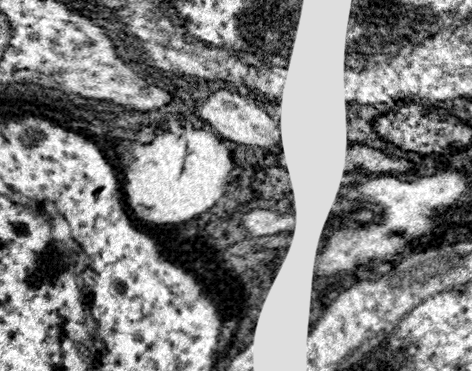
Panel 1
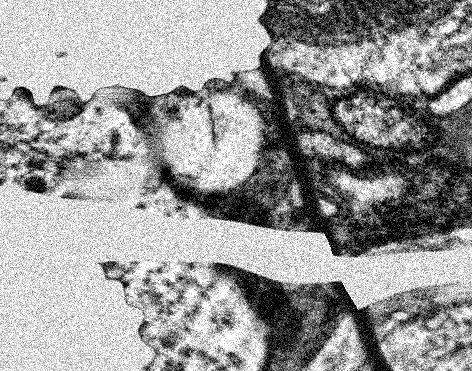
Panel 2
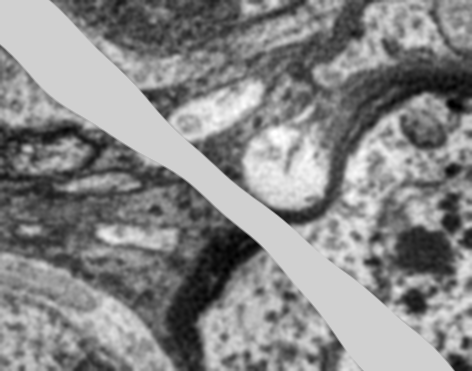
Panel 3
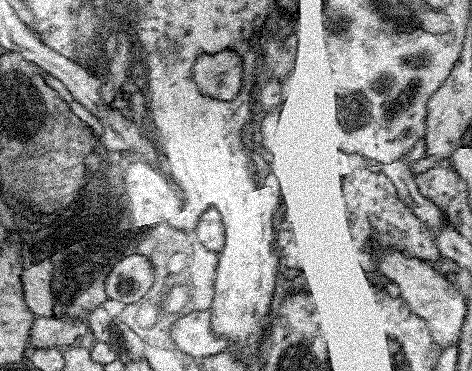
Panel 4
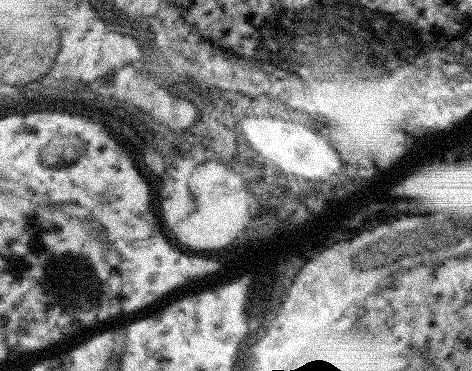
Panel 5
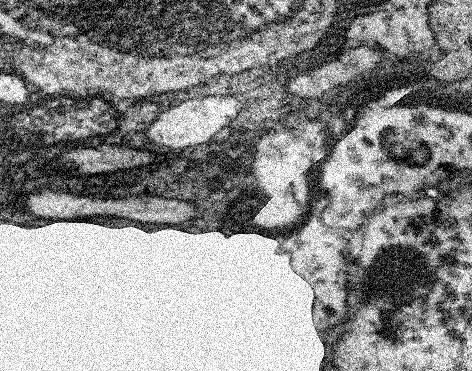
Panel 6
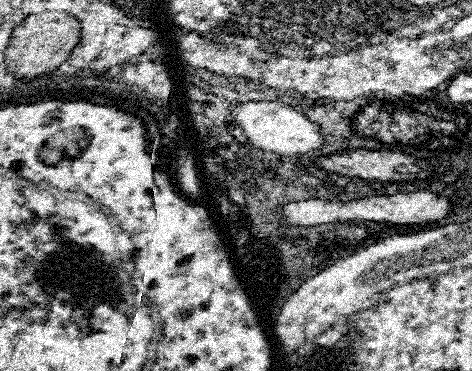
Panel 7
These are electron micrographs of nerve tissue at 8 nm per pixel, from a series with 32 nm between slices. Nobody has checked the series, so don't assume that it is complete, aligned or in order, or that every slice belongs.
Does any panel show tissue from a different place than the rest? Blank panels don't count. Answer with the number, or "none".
4

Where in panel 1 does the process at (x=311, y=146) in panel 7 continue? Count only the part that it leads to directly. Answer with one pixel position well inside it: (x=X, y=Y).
(x=237, y=119)

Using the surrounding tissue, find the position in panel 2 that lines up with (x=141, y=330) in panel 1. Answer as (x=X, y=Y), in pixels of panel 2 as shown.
(x=171, y=335)

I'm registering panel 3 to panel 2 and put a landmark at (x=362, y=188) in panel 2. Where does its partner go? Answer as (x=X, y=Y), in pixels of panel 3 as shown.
(x=70, y=212)

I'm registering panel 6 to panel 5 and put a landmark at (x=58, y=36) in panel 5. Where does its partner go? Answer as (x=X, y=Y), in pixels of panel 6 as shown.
(x=430, y=12)

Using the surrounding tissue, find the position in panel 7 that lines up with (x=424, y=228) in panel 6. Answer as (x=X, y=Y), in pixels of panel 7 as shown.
(x=47, y=226)

